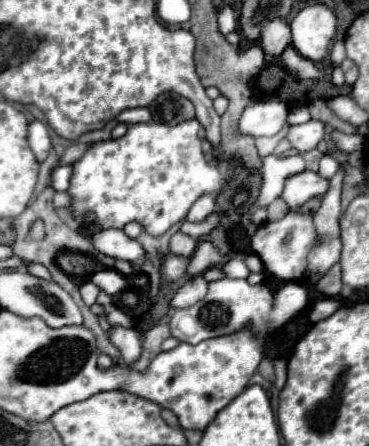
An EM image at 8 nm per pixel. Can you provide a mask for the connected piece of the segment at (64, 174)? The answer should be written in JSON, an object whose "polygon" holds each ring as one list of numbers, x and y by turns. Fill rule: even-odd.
{"polygon":[[59,166,55,168,53,172,53,182,51,186,57,190,57,192,65,192,69,188,69,178,71,178,71,166]]}

